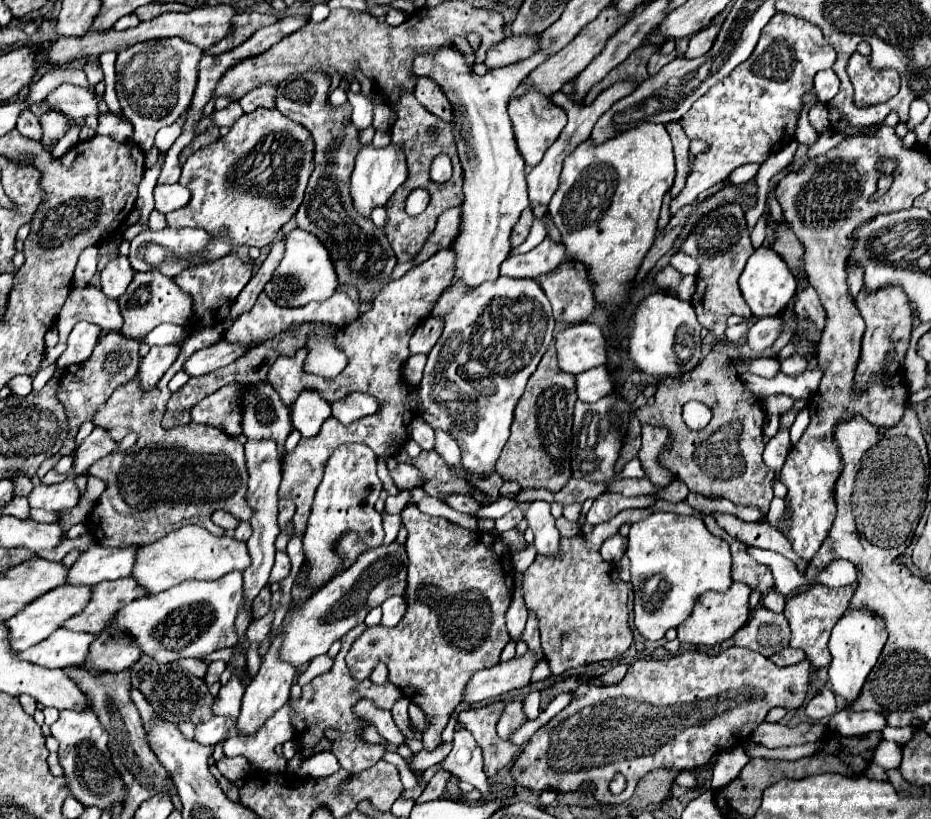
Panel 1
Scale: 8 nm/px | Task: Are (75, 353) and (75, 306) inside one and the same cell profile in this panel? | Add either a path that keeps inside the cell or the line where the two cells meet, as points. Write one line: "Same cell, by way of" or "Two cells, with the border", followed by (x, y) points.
Two cells, with the border (57, 363), (62, 353), (66, 351), (66, 347), (68, 347), (68, 337), (76, 323), (97, 323), (97, 326), (100, 326), (104, 333)

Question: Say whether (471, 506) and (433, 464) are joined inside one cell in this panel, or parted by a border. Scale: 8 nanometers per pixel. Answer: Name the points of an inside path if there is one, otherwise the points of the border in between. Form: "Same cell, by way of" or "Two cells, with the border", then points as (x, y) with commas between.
Two cells, with the border (442, 499), (445, 498), (445, 496), (451, 494), (471, 495)

